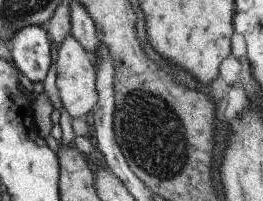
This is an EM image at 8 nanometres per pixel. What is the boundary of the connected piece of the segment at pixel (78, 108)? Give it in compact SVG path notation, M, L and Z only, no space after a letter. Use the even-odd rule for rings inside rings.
M71 35L57 47L57 89L71 118L83 118L97 105L96 70L89 54Z

